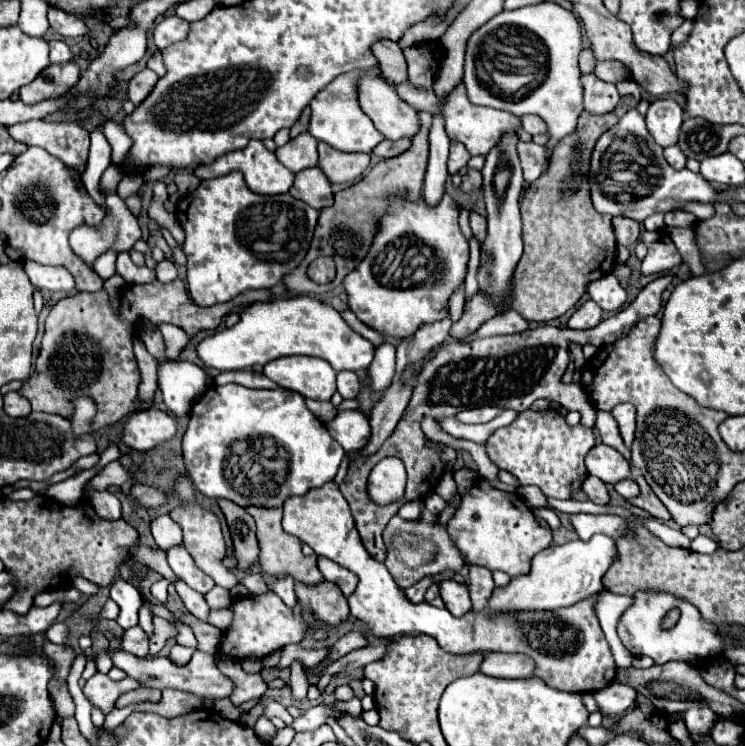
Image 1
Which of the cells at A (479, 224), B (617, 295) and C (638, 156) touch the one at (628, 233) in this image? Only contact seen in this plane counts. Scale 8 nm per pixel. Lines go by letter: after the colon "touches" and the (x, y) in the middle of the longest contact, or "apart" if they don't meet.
A: apart
B: apart
C: touches (629, 218)

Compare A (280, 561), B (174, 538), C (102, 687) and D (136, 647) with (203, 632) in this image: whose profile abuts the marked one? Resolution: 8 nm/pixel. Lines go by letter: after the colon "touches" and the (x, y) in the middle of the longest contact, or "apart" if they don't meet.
A: apart
B: apart
C: apart
D: apart

